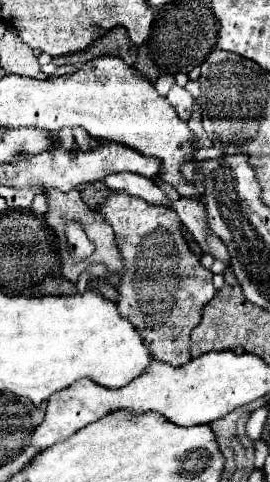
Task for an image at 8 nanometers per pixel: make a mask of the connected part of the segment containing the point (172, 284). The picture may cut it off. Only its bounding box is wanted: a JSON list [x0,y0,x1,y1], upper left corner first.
[95,190,215,364]

